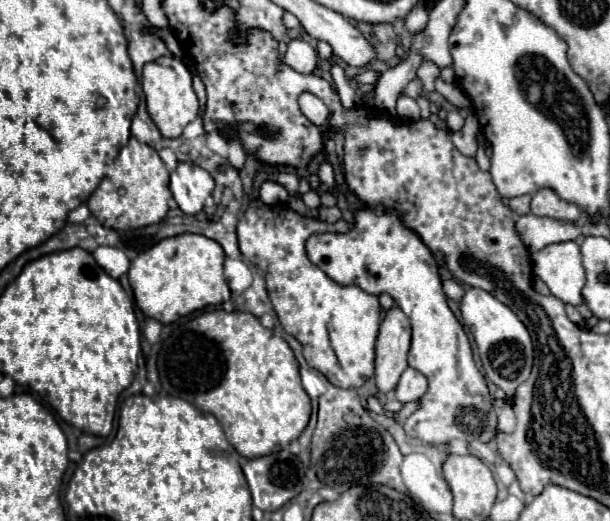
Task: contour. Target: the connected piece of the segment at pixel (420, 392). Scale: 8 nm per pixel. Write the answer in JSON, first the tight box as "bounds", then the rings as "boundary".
{"bounds":[394,368,428,404],"boundary":[[[406,368],[394,388],[394,396],[398,402],[406,404],[406,402],[420,400],[424,396],[426,388],[428,388],[428,380],[414,368]]]}

